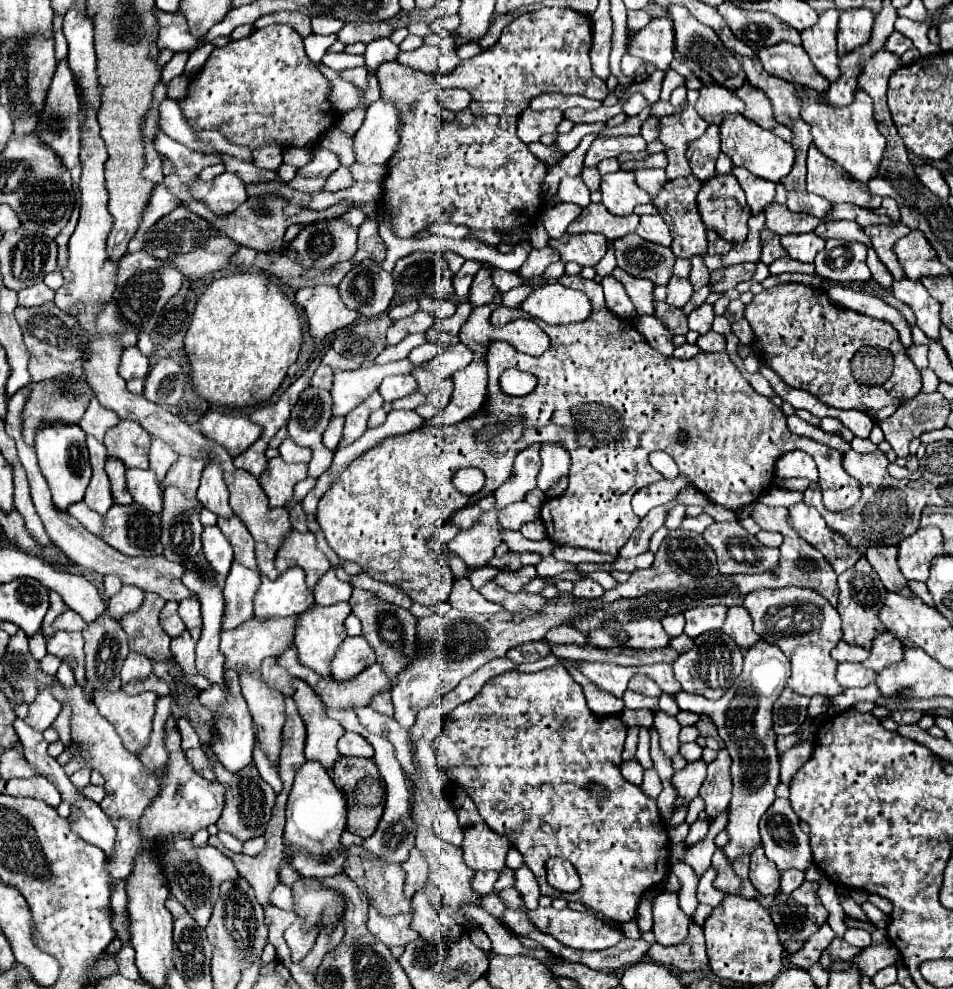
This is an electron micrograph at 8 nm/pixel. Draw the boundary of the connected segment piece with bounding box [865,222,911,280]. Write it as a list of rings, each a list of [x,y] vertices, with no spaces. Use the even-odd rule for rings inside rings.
[[[897,222],[897,224],[889,224],[889,226],[871,226],[871,228],[865,228],[865,234],[871,238],[871,246],[873,250],[877,252],[879,260],[887,266],[887,270],[893,274],[895,280],[903,280],[905,278],[905,272],[901,272],[901,264],[897,264],[897,258],[893,256],[893,244],[909,234],[911,230]]]

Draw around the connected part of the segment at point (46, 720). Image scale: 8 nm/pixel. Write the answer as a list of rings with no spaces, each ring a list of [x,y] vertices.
[[[53,684],[39,688],[35,702],[29,704],[29,716],[25,718],[25,722],[29,726],[37,728],[39,732],[47,730],[55,722],[55,718],[59,716],[59,710],[61,710],[61,702],[51,696],[51,690],[53,690]]]

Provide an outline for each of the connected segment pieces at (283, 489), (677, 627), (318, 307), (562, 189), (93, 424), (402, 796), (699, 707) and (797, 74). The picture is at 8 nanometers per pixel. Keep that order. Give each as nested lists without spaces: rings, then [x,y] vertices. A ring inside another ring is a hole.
[[[279,456],[269,460],[267,470],[261,474],[259,484],[269,498],[271,508],[285,506],[293,496],[293,486],[307,476],[307,464],[287,464]]]
[[[673,614],[673,616],[665,616],[665,618],[661,620],[661,624],[663,624],[665,632],[675,638],[675,636],[681,636],[681,634],[683,634],[685,618],[683,618],[683,614]]]
[[[321,284],[313,288],[301,288],[295,294],[295,302],[301,304],[307,314],[311,336],[321,340],[335,330],[349,326],[357,318],[357,312],[345,308],[337,286]]]
[[[581,176],[561,180],[557,194],[545,206],[553,206],[553,204],[559,204],[559,202],[573,202],[573,204],[579,204],[579,206],[587,206],[591,202],[589,200],[589,188],[583,184]]]
[[[93,396],[93,400],[89,402],[89,406],[87,406],[87,410],[85,410],[79,426],[81,426],[81,430],[83,430],[85,434],[91,434],[91,436],[95,436],[99,442],[103,442],[105,432],[107,432],[109,428],[113,428],[117,422],[119,422],[117,414],[111,412],[111,410],[107,410],[107,408],[103,408],[103,406],[97,402],[97,398]]]
[[[327,708],[327,714],[329,714],[331,718],[335,718],[337,722],[341,722],[341,726],[343,726],[345,730],[351,730],[351,732],[361,734],[361,736],[373,746],[373,750],[375,750],[373,760],[375,760],[375,764],[377,764],[377,768],[379,768],[379,772],[381,772],[381,778],[385,780],[385,788],[387,788],[385,812],[383,812],[383,818],[381,818],[381,822],[379,822],[375,834],[363,840],[363,848],[369,850],[369,852],[373,852],[375,856],[381,856],[383,860],[405,862],[405,860],[409,858],[409,850],[415,846],[417,826],[415,826],[415,822],[411,820],[411,796],[413,796],[413,792],[411,792],[411,786],[407,784],[407,778],[405,778],[405,772],[403,772],[401,764],[399,764],[397,758],[395,758],[395,750],[393,750],[391,742],[385,740],[385,738],[379,736],[379,734],[369,732],[369,730],[357,720],[353,708],[343,708],[343,710]]]
[[[759,640],[745,652],[745,664],[741,680],[735,684],[735,694],[725,694],[719,700],[707,700],[703,696],[693,696],[687,692],[675,694],[675,702],[681,710],[707,714],[713,718],[715,726],[719,728],[719,736],[723,738],[725,748],[733,758],[733,798],[729,804],[729,824],[725,828],[731,840],[723,848],[729,860],[741,852],[753,852],[759,846],[759,818],[775,800],[775,786],[779,784],[779,754],[775,748],[775,732],[771,730],[771,710],[789,676],[791,666],[787,656],[775,644]]]
[[[781,42],[761,48],[757,56],[769,74],[775,74],[787,82],[803,84],[819,94],[829,90],[829,82],[813,68],[807,52],[801,46]]]

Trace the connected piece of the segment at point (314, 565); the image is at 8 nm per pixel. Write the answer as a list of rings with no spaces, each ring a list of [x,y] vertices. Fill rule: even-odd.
[[[293,530],[283,548],[277,552],[277,560],[275,560],[277,570],[283,574],[293,566],[299,566],[305,570],[307,574],[307,586],[313,592],[315,584],[319,582],[319,578],[331,568],[331,562],[327,560],[327,556],[317,548],[315,544],[315,536],[311,532],[297,532]]]

